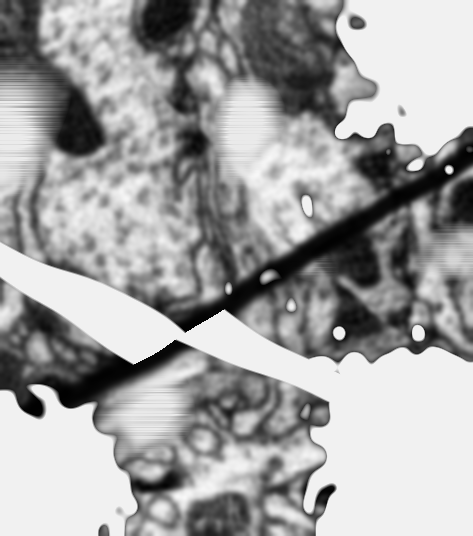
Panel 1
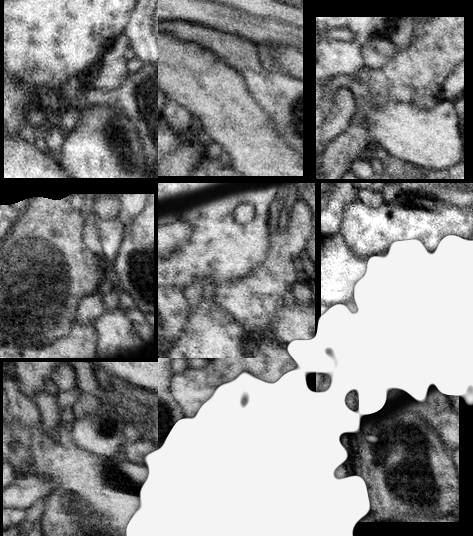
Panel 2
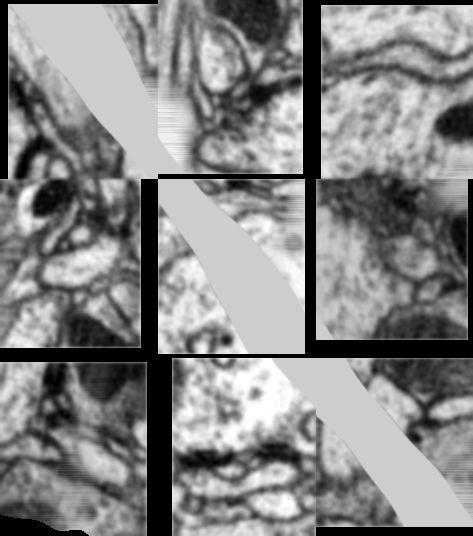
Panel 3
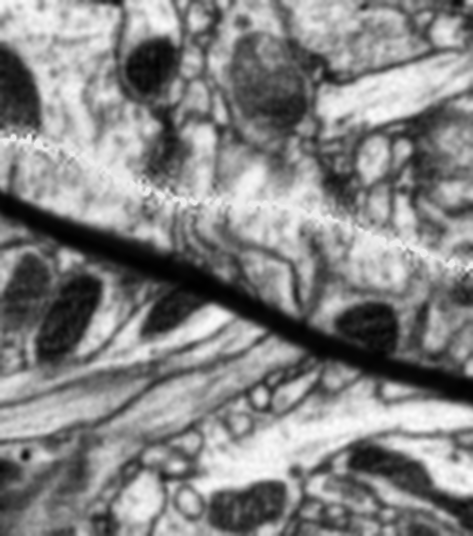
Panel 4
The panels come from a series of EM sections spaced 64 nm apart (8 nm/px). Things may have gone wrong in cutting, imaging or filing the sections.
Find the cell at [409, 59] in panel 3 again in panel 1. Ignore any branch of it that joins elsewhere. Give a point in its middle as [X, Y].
[12, 307]

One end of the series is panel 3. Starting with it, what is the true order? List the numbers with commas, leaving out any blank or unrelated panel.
3, 2, 1, 4

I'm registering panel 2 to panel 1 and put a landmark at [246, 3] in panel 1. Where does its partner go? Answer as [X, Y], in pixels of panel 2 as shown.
[61, 253]

